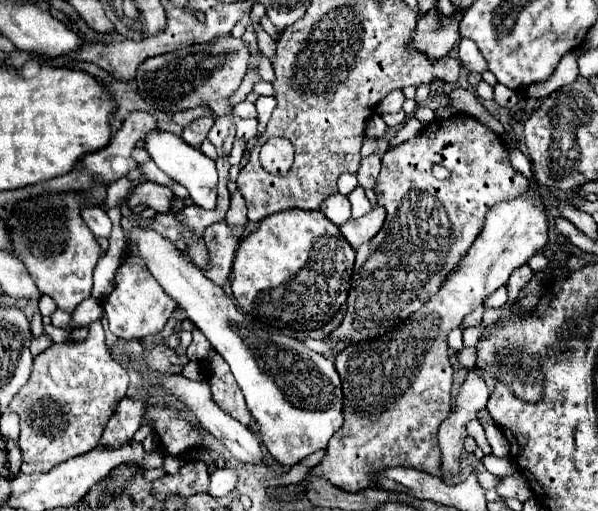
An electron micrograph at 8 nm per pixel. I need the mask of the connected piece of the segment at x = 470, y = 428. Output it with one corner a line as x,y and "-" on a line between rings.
477,420
467,424
467,434
475,438
477,446
483,450
483,454
485,454
485,456
489,456
489,454
491,454
491,446
489,446
489,442
487,442
487,438
485,438
485,430
483,430
483,426
481,426

